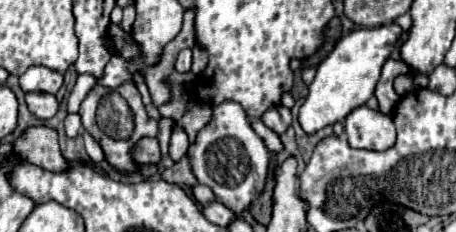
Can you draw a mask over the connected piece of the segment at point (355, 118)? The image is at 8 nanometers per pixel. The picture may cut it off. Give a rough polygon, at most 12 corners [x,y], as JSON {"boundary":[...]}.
{"boundary":[[368,106],[344,120],[358,150],[388,150],[396,142],[390,116]]}

